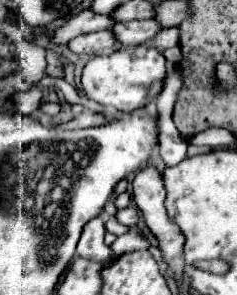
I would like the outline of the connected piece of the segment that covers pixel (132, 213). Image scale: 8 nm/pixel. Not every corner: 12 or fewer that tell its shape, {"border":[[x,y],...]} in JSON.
{"border":[[135,206],[117,212],[117,220],[133,228],[139,220]]}

